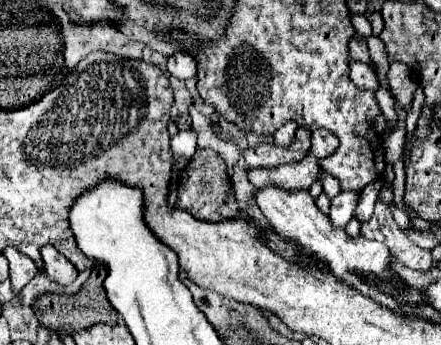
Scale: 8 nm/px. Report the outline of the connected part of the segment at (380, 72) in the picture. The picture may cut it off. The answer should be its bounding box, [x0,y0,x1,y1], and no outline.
[366,35,390,89]

